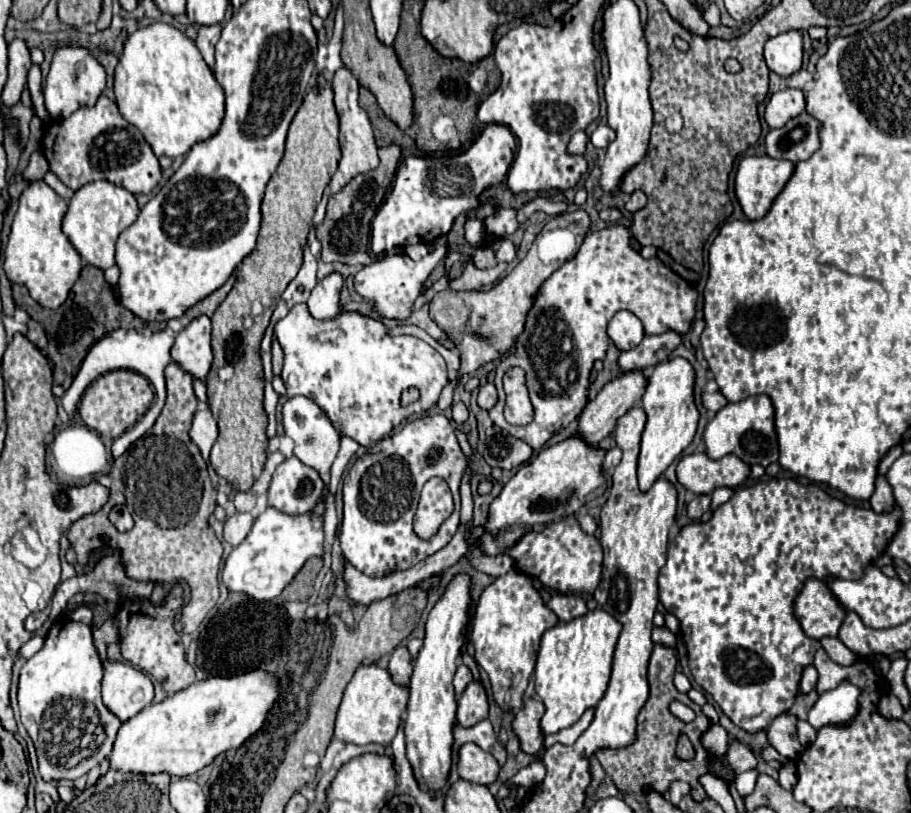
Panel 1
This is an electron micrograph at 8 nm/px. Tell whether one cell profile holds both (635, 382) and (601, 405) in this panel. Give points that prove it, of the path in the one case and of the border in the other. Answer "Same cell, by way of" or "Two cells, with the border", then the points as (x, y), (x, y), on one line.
Same cell, by way of (619, 400)

